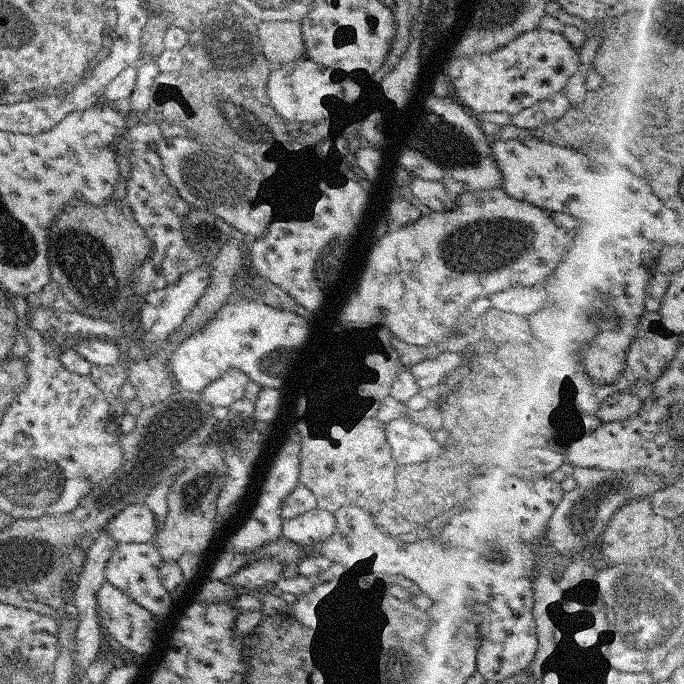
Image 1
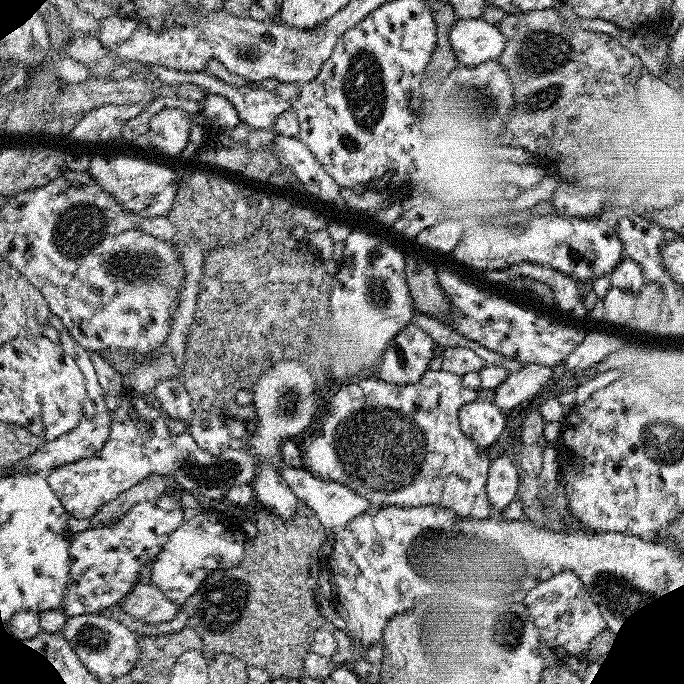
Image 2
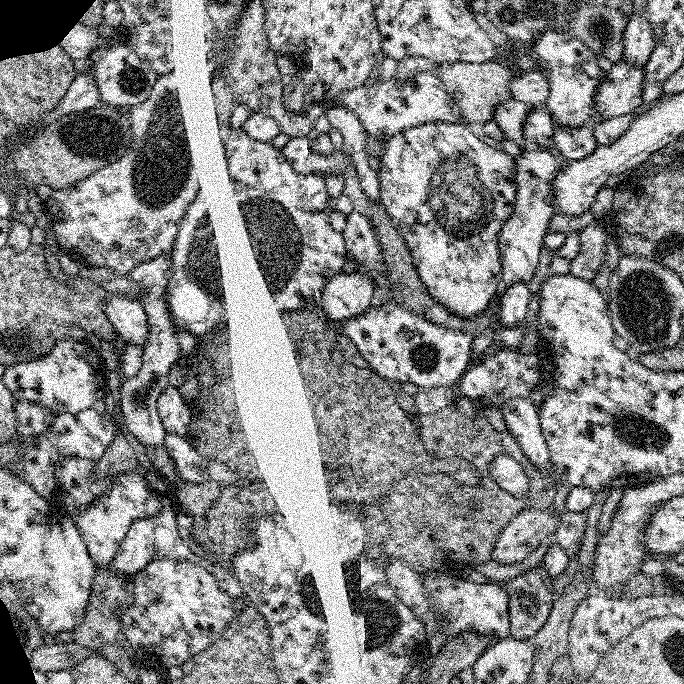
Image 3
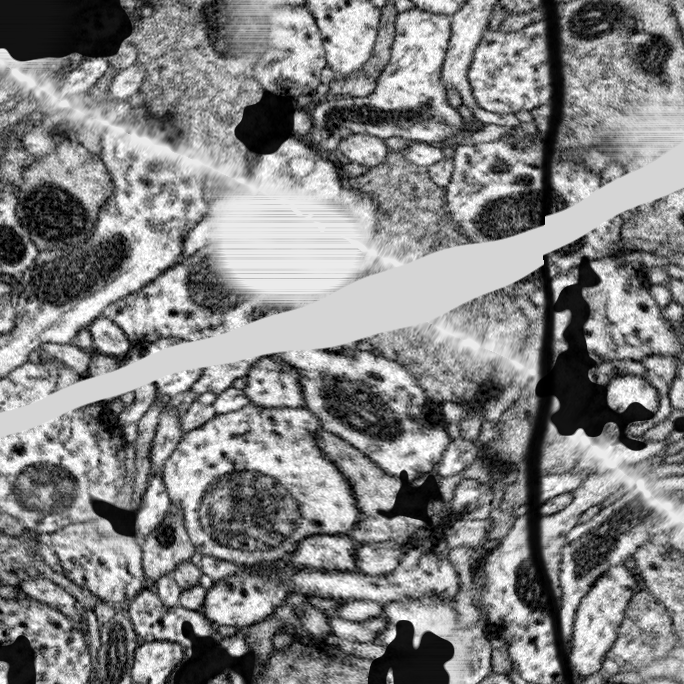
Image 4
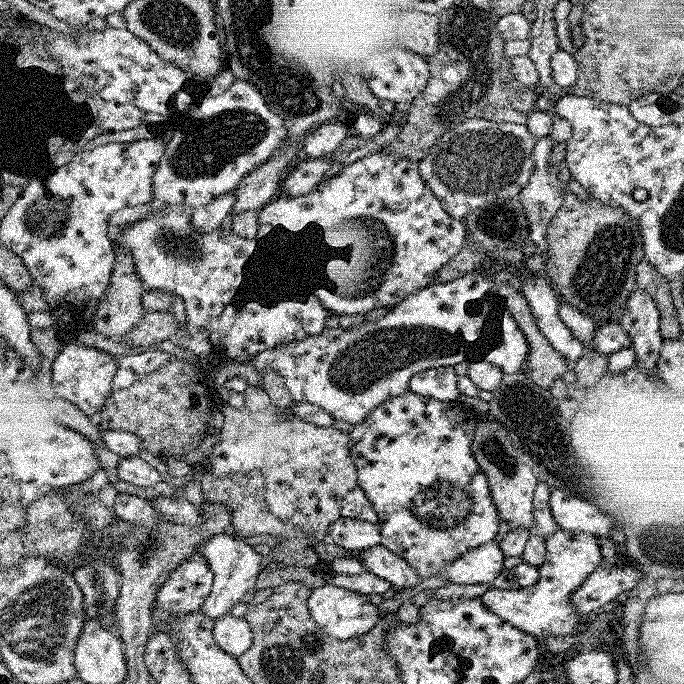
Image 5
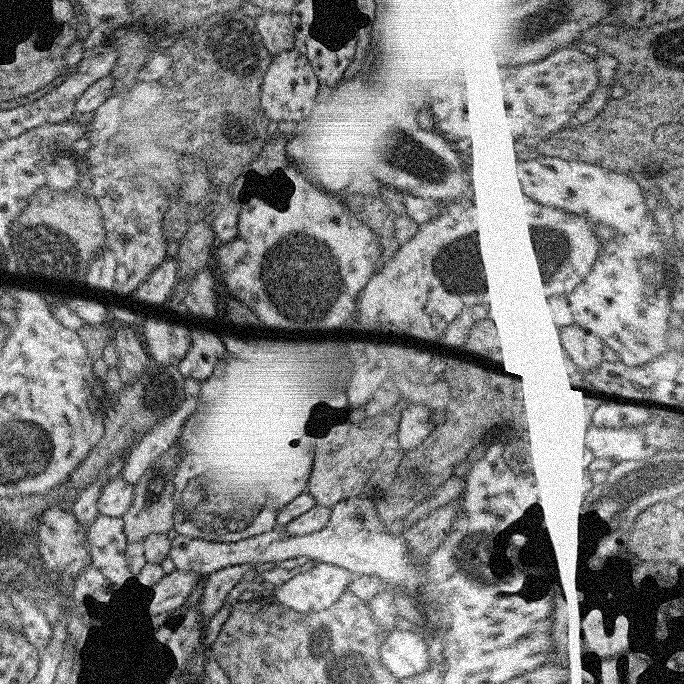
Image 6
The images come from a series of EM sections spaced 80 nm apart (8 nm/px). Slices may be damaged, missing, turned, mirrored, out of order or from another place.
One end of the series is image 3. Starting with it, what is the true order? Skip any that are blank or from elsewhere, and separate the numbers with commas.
3, 2, 4, 6, 1, 5

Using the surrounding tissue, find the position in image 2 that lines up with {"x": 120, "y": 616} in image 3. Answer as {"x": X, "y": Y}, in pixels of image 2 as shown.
{"x": 11, "y": 434}

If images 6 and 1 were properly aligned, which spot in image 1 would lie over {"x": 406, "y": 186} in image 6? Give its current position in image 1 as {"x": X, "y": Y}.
{"x": 410, "y": 163}

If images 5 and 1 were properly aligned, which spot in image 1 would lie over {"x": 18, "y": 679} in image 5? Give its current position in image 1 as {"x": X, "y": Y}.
{"x": 660, "y": 669}

